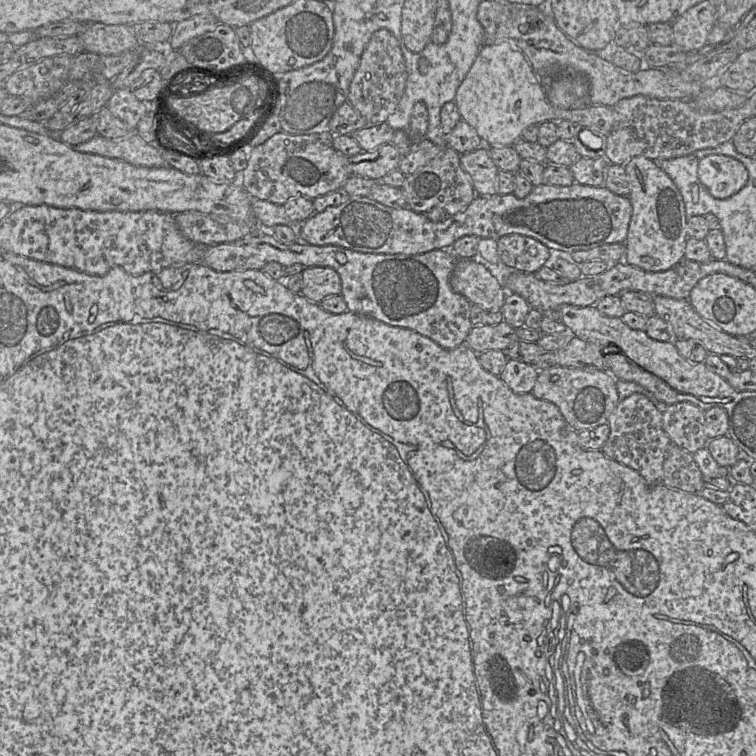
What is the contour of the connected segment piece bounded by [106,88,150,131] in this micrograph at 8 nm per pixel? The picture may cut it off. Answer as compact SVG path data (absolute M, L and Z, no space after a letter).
M129 88L115 89L106 107L132 131L150 110L150 105L137 99Z

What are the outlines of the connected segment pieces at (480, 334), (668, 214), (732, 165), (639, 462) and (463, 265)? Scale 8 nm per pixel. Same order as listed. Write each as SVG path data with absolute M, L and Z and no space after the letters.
M502 321L497 325L473 326L465 339L465 344L476 353L486 350L505 350L519 340L516 329Z
M643 156L630 159L624 169L630 179L631 218L623 261L648 272L665 271L684 259L687 216L682 196L668 174Z
M721 154L707 155L698 161L698 179L716 199L726 199L747 183L748 171L740 161Z
M633 393L617 403L607 424L610 432L601 452L637 471L649 485L662 484L663 463L671 440L663 430L662 413L652 402L641 393Z
M478 256L458 259L450 277L454 292L464 296L471 304L476 304L486 312L502 309L506 290L491 274Z

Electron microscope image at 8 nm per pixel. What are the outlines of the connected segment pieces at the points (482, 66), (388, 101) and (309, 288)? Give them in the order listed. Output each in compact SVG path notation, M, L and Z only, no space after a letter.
M507 41L481 47L454 102L461 119L475 129L485 146L513 146L526 128L544 122L569 121L605 138L613 125L612 107L561 109L552 105L526 56Z
M387 29L377 30L370 38L349 87L347 102L367 124L386 122L396 110L407 83L407 67L399 43Z
M330 267L305 268L300 294L307 300L320 303L330 296L340 295L342 286L339 274Z

